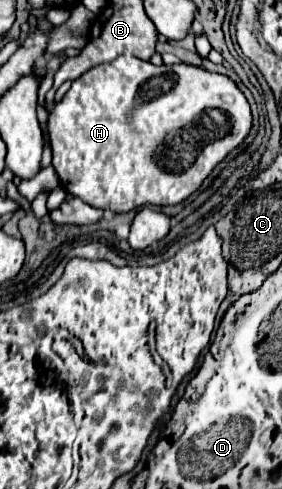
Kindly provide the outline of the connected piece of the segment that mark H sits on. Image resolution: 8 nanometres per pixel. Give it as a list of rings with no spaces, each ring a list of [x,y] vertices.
[[[126,54],[102,62],[76,78],[48,116],[52,164],[58,170],[62,188],[94,208],[118,214],[140,206],[184,202],[202,186],[212,170],[246,140],[250,130],[250,104],[228,76],[184,62],[154,66],[148,60],[138,60]]]

